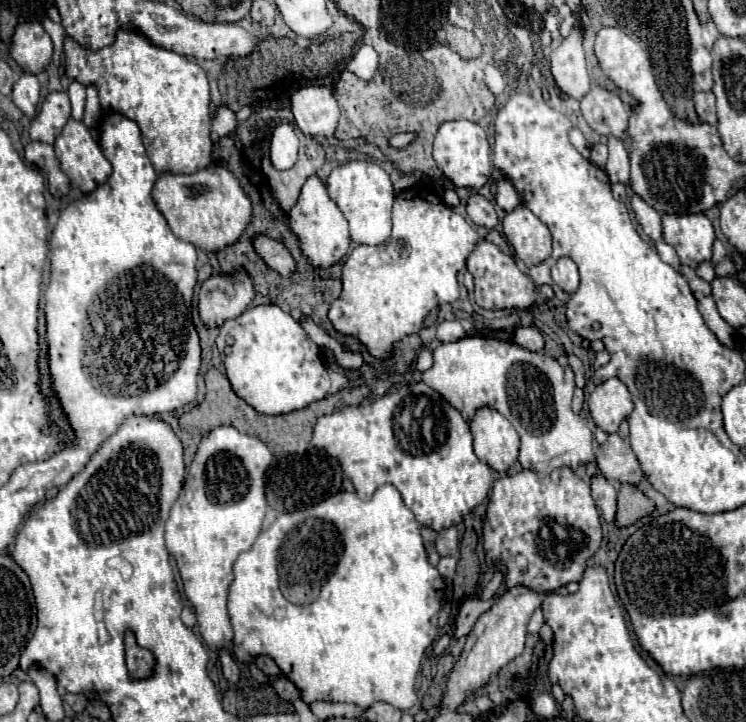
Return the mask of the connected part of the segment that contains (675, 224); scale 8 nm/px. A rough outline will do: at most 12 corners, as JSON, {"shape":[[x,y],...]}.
{"shape":[[662,214],[662,238],[680,264],[712,258],[704,214]]}

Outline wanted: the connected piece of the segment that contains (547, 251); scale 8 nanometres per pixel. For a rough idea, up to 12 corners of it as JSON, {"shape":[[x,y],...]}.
{"shape":[[524,204],[504,236],[528,268],[552,254],[550,230]]}

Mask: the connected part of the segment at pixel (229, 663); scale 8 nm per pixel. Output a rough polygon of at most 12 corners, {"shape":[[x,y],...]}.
{"shape":[[220,654],[222,674],[230,684],[238,684],[240,670],[234,656]]}

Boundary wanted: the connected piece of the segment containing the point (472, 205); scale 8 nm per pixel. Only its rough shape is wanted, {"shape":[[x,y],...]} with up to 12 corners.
{"shape":[[484,196],[468,198],[468,216],[476,226],[494,228],[498,214]]}

